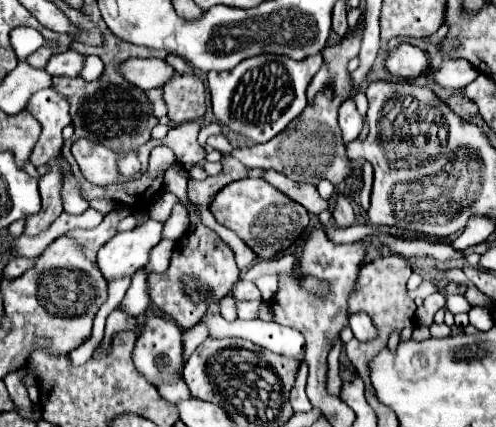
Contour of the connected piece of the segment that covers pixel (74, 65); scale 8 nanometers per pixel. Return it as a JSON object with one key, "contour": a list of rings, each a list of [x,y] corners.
{"contour":[[[65,51],[51,55],[51,59],[45,65],[45,71],[51,75],[67,75],[67,77],[77,77],[83,67],[83,55],[75,51]]]}

